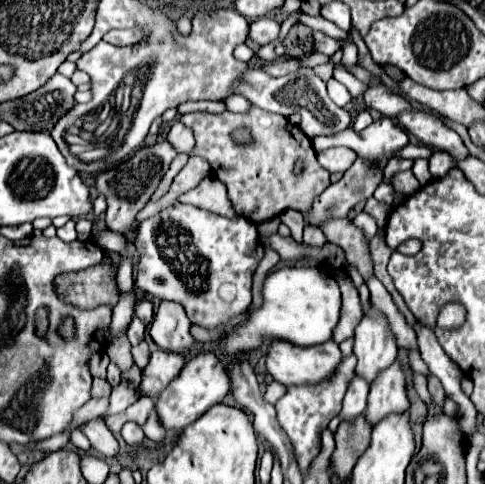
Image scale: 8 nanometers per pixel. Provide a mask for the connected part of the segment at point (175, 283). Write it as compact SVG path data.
M176 202L174 208L142 220L134 236L134 246L140 252L136 286L158 298L182 304L192 324L216 328L250 308L252 276L264 258L256 224L246 218L230 220Z

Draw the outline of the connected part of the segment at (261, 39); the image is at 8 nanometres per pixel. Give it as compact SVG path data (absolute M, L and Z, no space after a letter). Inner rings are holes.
M260 18L250 24L248 38L252 42L256 42L258 46L264 46L264 44L272 42L278 36L278 32L280 32L280 22L272 20L272 18Z

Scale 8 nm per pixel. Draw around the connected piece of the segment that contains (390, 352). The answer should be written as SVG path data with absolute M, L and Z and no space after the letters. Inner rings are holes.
M374 304L364 310L354 340L354 354L358 358L356 372L364 374L368 382L372 382L380 370L396 360L396 336L388 324L388 316L382 310L374 308Z

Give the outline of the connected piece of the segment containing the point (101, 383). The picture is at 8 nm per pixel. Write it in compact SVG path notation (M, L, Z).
M93 378L91 388L92 398L108 397L111 391L112 387L106 379Z

